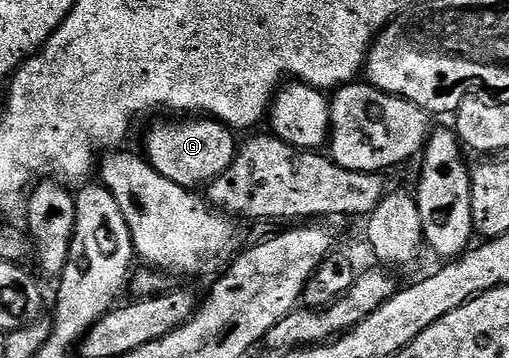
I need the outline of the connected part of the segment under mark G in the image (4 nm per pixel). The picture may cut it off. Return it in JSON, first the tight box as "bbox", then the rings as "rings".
{"bbox":[145,116,236,188],"rings":[[[191,116],[175,121],[179,122],[159,122],[147,134],[145,157],[154,170],[173,180],[173,184],[188,188],[202,187],[221,176],[235,159],[236,135],[223,123],[206,116]]]}

